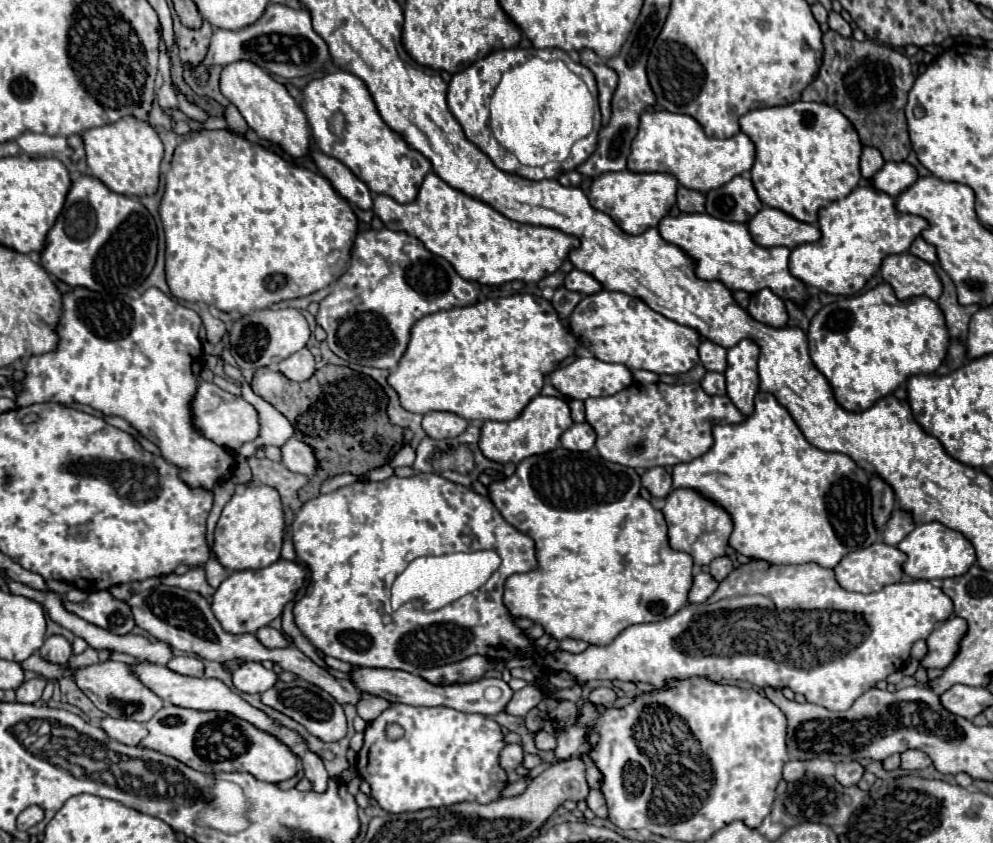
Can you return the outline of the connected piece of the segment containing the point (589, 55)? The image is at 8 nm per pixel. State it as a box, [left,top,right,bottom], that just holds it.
[581,49,617,127]

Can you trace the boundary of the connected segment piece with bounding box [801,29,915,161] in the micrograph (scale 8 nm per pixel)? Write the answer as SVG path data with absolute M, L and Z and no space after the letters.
M829 29L823 33L823 65L815 81L801 93L801 99L827 103L839 109L853 123L863 145L875 145L885 161L905 161L911 151L905 105L913 83L915 75L903 53L871 39L843 39Z

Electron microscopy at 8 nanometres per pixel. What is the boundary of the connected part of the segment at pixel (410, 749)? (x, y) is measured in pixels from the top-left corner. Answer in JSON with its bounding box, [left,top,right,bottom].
[357,703,507,813]

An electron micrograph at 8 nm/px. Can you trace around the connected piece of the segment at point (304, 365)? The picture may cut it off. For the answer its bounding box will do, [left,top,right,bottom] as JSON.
[279,347,315,381]

